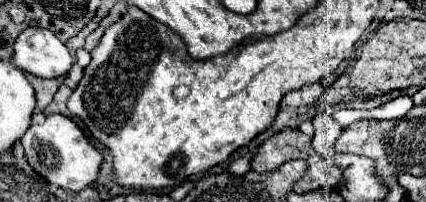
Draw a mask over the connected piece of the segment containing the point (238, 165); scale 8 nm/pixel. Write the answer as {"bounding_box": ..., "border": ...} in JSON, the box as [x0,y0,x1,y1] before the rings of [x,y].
{"bounding_box":[228,153,252,175],"border":[[[248,153],[248,155],[244,155],[244,157],[238,157],[238,159],[234,159],[230,165],[228,165],[228,173],[232,173],[232,175],[244,175],[244,173],[248,173],[250,169],[248,169],[248,163],[250,163],[250,157],[252,157],[252,153]]]}

